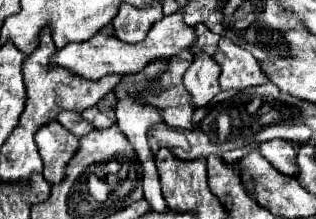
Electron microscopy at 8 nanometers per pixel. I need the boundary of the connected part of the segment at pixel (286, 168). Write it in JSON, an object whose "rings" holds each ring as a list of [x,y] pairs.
{"rings":[[[273,140],[261,144],[261,154],[269,160],[273,168],[277,168],[285,176],[299,176],[299,168],[295,162],[295,148],[289,142]]]}

